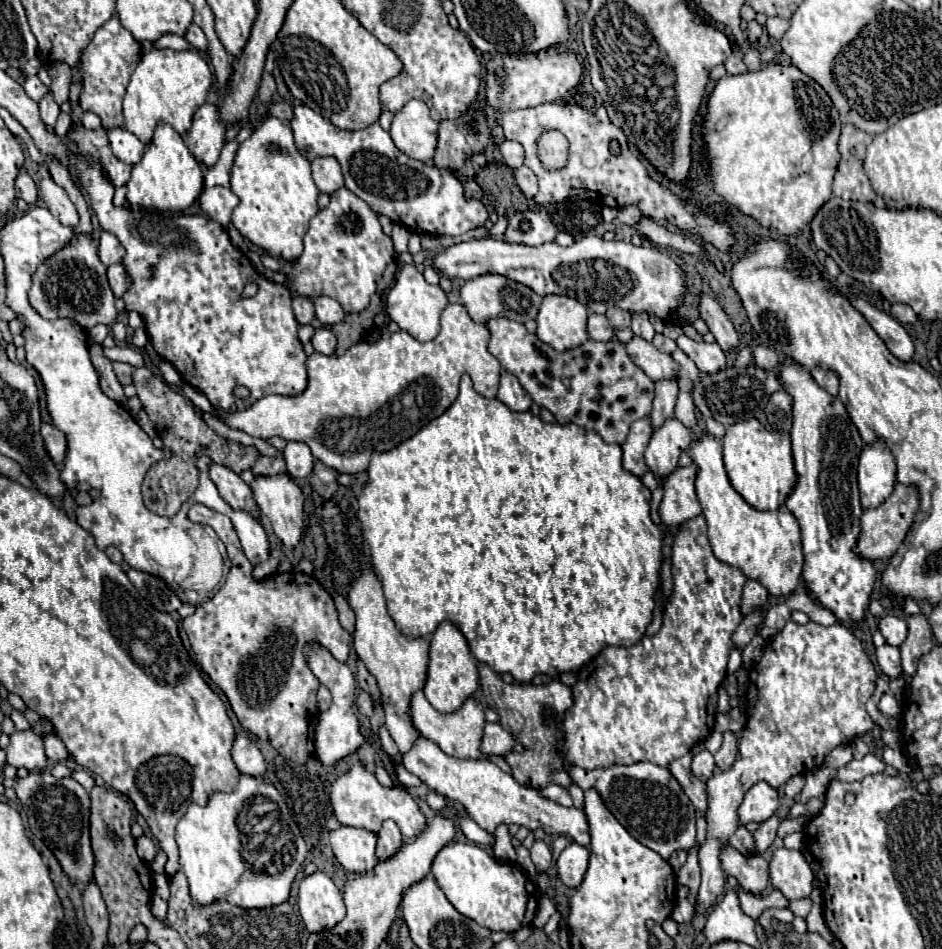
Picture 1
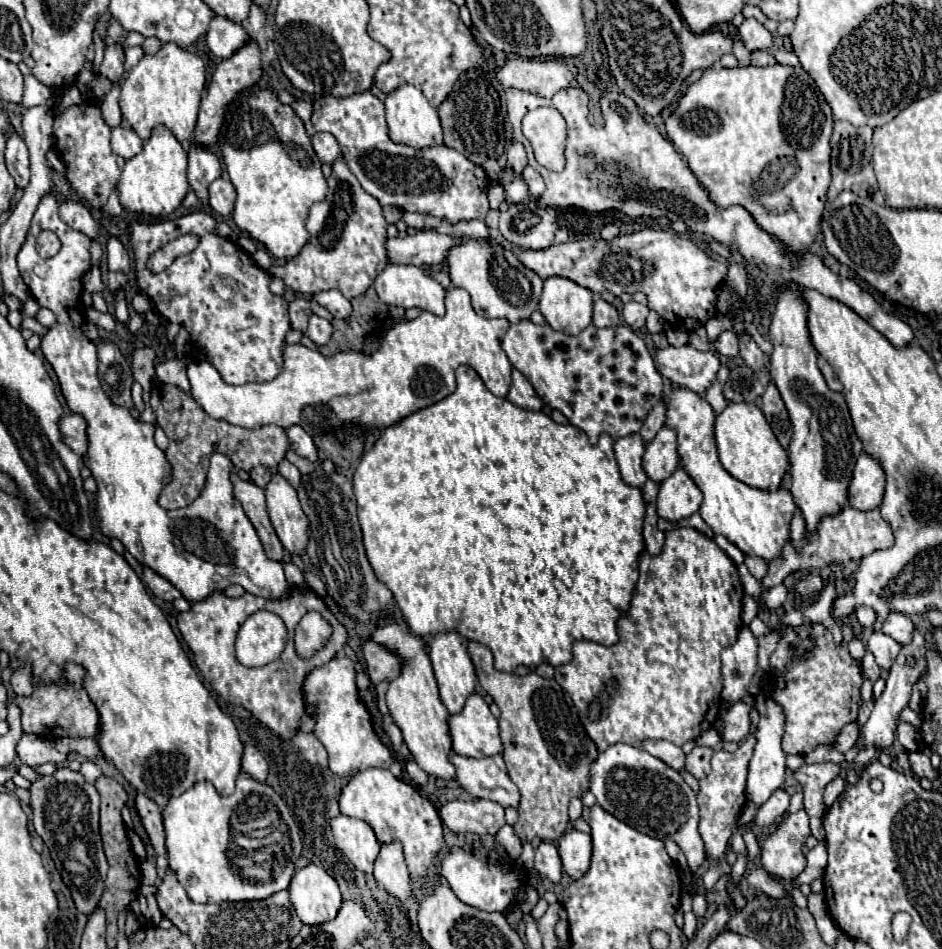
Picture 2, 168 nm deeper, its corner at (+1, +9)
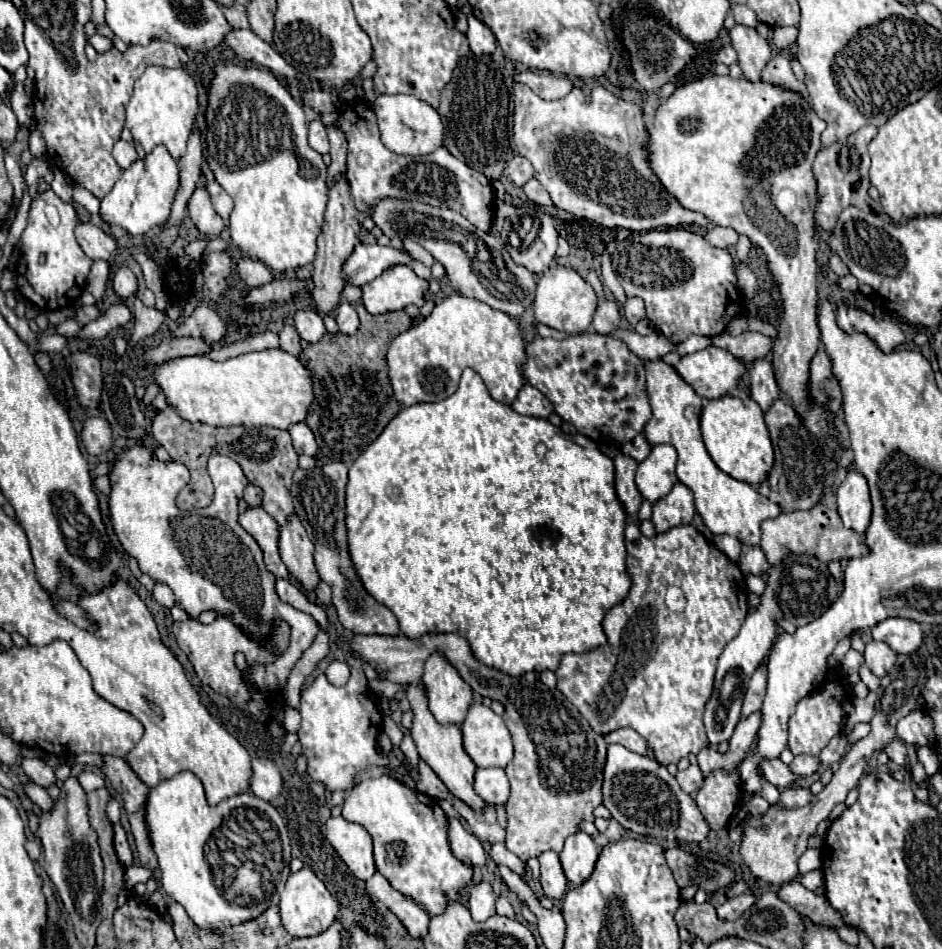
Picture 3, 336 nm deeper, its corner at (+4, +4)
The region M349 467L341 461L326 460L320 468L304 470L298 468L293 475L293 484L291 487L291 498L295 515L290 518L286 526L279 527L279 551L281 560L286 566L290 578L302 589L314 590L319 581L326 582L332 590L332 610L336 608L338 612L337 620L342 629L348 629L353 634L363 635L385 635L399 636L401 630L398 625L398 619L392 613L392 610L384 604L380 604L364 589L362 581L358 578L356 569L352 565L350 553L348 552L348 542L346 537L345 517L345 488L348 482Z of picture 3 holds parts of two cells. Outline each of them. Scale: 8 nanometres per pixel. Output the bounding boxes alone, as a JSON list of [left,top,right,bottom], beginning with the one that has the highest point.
[[291,460,401,636],[279,515,321,590]]

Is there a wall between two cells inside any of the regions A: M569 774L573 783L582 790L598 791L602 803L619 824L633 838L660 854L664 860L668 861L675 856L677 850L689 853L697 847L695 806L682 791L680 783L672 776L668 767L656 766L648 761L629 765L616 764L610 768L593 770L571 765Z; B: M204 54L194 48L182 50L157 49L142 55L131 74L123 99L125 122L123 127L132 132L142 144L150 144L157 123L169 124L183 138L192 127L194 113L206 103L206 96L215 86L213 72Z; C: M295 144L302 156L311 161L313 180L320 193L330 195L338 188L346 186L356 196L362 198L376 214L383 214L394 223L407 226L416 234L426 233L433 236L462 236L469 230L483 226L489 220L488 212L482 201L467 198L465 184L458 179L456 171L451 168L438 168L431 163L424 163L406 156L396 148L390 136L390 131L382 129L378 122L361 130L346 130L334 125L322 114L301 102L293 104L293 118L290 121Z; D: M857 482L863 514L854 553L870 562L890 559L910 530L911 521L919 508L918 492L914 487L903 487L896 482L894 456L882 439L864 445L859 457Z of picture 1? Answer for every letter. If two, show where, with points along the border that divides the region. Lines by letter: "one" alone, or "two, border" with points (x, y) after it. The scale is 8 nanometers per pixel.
A: one
B: one
C: two, border (310, 160), (317, 155), (333, 155), (340, 166), (345, 184)
D: two, border (897, 483), (884, 501), (875, 507), (863, 510)

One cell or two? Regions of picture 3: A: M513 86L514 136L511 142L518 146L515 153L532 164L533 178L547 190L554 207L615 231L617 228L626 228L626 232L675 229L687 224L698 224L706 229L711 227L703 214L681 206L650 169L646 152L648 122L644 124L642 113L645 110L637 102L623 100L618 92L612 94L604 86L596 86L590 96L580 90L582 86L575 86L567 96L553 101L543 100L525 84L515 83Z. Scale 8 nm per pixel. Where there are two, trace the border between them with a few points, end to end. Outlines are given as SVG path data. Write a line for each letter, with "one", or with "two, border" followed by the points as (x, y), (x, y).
A: one

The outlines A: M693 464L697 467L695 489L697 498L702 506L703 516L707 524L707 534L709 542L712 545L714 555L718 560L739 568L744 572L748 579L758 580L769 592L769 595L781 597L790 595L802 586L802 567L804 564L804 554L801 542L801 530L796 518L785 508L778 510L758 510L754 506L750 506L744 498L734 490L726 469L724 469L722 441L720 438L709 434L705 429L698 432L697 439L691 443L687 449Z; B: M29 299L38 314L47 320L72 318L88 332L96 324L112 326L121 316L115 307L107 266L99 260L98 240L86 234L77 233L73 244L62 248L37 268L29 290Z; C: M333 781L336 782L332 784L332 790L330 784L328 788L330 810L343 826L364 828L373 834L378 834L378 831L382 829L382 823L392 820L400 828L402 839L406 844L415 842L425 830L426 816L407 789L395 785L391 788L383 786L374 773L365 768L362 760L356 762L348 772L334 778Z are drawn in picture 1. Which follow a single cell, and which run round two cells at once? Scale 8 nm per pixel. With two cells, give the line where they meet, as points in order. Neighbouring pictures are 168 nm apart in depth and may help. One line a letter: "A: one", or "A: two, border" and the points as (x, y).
A: one
B: one
C: one

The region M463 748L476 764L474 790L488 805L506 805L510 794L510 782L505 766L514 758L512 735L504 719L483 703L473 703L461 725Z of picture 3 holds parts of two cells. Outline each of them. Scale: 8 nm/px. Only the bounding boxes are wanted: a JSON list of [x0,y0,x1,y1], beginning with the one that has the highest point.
[[461,703,514,768],[474,767,510,805]]

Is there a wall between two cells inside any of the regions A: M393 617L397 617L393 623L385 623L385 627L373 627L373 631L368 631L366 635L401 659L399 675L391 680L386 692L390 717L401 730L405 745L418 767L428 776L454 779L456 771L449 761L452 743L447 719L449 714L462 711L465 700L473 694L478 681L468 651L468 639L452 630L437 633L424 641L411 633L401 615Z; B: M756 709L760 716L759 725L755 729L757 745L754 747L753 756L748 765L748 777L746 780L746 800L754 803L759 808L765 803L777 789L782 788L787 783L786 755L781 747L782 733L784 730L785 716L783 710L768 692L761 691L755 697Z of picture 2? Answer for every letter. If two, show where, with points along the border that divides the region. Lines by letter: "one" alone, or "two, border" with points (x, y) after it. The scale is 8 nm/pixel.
A: two, border (427, 641), (427, 654), (437, 685), (437, 692), (440, 701), (450, 713)
B: one

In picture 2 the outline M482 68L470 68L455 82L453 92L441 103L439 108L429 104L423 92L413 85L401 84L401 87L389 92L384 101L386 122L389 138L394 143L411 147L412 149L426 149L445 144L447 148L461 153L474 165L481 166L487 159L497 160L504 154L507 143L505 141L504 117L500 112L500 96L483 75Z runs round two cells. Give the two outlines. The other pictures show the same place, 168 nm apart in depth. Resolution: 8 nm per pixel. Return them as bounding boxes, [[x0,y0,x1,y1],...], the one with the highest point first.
[[437,68,507,166],[384,84,444,149]]

